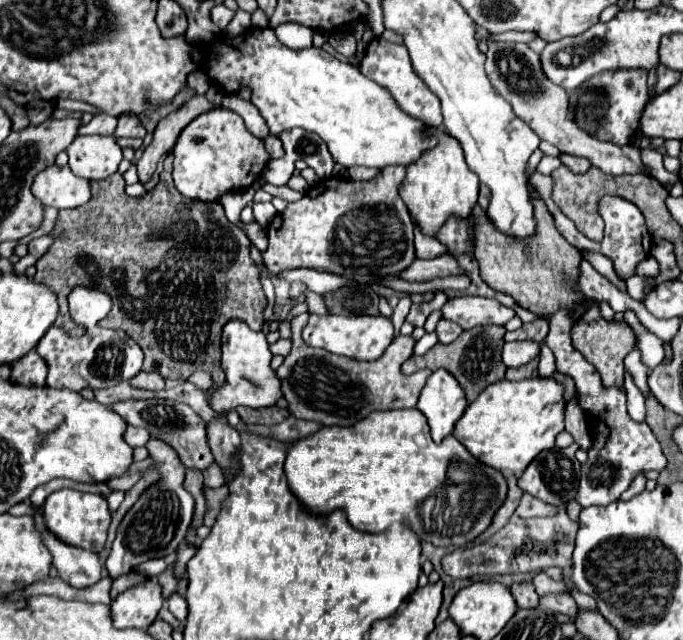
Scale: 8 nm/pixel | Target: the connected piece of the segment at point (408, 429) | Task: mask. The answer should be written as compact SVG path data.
M418 409L376 411L350 427L322 427L318 433L292 443L286 457L286 475L294 495L310 513L322 515L332 509L342 509L352 527L368 533L386 531L392 523L406 523L422 541L438 547L464 547L472 543L492 525L508 493L506 477L472 457L454 435L448 435L436 445L430 437L426 417Z

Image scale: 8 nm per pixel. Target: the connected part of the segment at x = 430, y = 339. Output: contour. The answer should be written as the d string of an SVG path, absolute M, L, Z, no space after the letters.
M426 333L418 343L416 343L416 347L414 347L414 353L416 355L424 355L430 347L434 347L438 343L438 339L436 339L436 333Z

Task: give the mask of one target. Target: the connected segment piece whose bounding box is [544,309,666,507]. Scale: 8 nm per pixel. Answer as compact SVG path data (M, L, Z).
M560 309L550 317L550 331L544 339L544 345L548 345L556 355L556 367L560 373L572 375L576 381L576 389L580 393L580 407L588 415L588 421L594 423L592 433L592 449L588 451L588 463L582 465L582 479L578 487L576 501L582 507L592 505L610 505L620 499L620 495L628 489L632 479L640 471L656 469L662 471L666 467L666 457L662 453L660 443L656 441L654 433L646 423L636 423L628 417L626 411L626 393L620 387L608 387L604 389L600 383L600 373L574 349L570 341L570 329L574 325L574 311Z

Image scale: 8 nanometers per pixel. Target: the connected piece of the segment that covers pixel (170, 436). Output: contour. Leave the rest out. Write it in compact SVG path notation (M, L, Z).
M128 399L128 401L116 401L112 405L112 411L122 415L132 427L144 427L150 431L150 437L164 439L166 443L172 443L176 447L182 463L198 469L206 469L214 457L210 453L210 447L206 443L206 423L202 417L198 417L188 405L170 401L170 399Z

